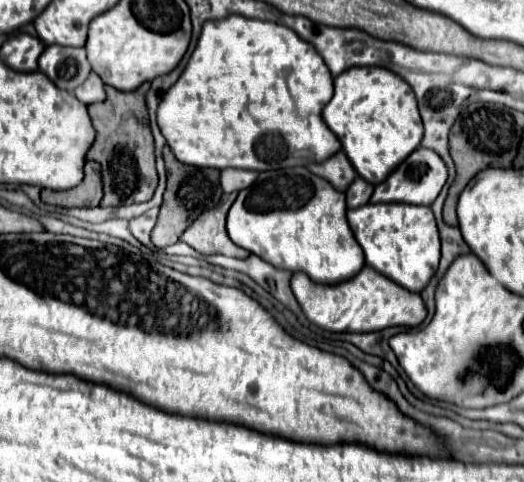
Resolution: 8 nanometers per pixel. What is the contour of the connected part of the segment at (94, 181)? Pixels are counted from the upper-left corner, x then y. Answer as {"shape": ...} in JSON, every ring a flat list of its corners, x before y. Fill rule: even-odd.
{"shape":[[85,163,85,179,77,187,65,191,41,189,41,201,57,207,97,207,101,201,101,175,99,163]]}

